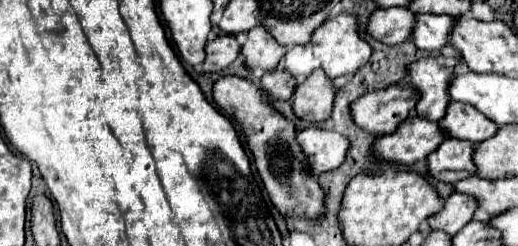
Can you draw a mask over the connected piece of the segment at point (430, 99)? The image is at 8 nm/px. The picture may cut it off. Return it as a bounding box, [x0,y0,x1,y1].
[407,56,461,120]

